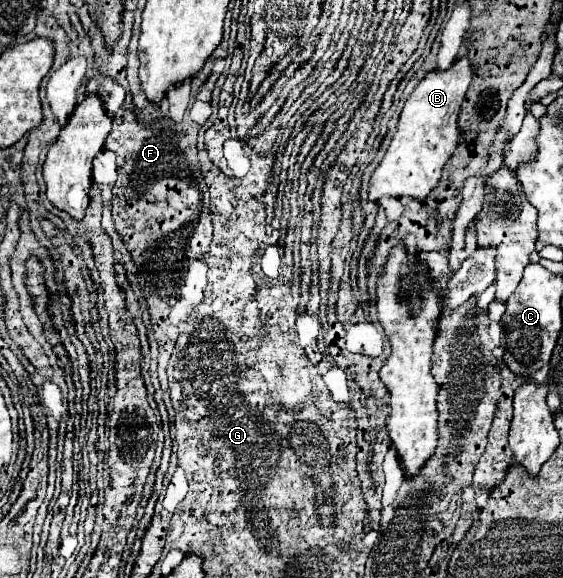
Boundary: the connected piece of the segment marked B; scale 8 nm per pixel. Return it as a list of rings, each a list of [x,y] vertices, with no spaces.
[[[468,58],[456,60],[444,72],[426,74],[412,94],[406,98],[402,114],[396,124],[394,138],[376,166],[368,182],[368,198],[378,202],[384,196],[394,198],[426,198],[428,192],[438,184],[442,166],[452,156],[458,144],[458,112],[464,100],[464,94],[470,86],[472,68]]]

